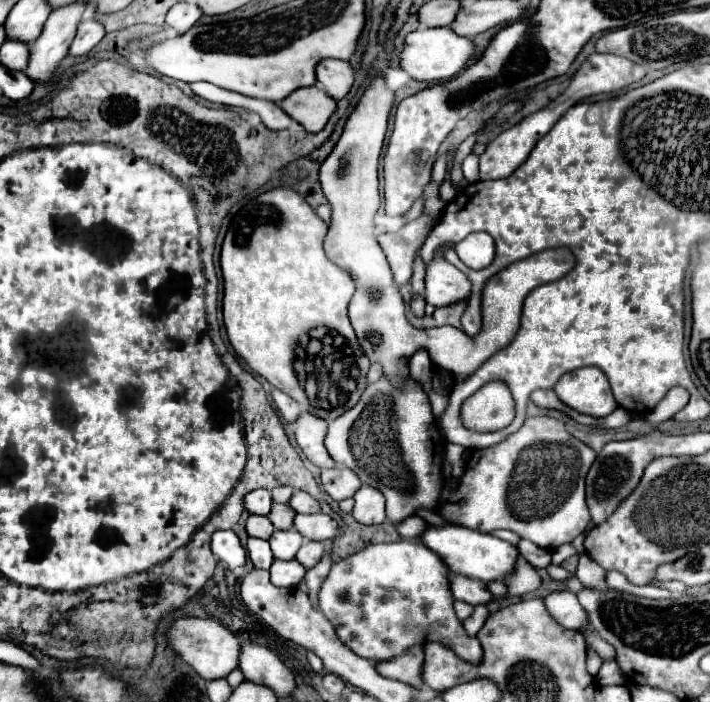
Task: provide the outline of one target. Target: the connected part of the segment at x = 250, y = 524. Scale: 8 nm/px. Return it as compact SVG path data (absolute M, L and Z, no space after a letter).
M249 515L247 519L247 535L249 537L259 537L259 539L269 539L273 533L273 523L269 521L269 517L261 517L261 515Z

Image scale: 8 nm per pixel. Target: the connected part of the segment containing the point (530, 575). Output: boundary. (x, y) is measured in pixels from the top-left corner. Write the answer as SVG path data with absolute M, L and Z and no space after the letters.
M519 555L517 571L513 571L509 579L505 579L505 585L507 585L507 597L523 597L527 593L533 593L541 585L541 577L537 569Z

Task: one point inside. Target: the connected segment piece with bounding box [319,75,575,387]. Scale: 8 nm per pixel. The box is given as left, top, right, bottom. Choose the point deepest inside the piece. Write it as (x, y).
(348, 176)

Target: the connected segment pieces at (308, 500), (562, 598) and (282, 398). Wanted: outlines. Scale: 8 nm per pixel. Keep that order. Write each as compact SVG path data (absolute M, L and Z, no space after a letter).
M293 491L291 499L289 499L289 505L297 511L297 513L317 513L319 511L319 503L317 499L313 499L309 493L305 491Z
M555 591L545 597L545 605L549 613L565 627L585 633L589 629L587 613L577 601L577 595L573 591Z
M273 389L271 391L271 397L273 397L273 401L275 401L275 405L277 405L277 409L281 411L281 415L285 417L285 421L287 423L293 423L295 419L297 419L297 415L299 415L299 405L289 397L289 395L285 395L285 393L281 393L279 389Z

